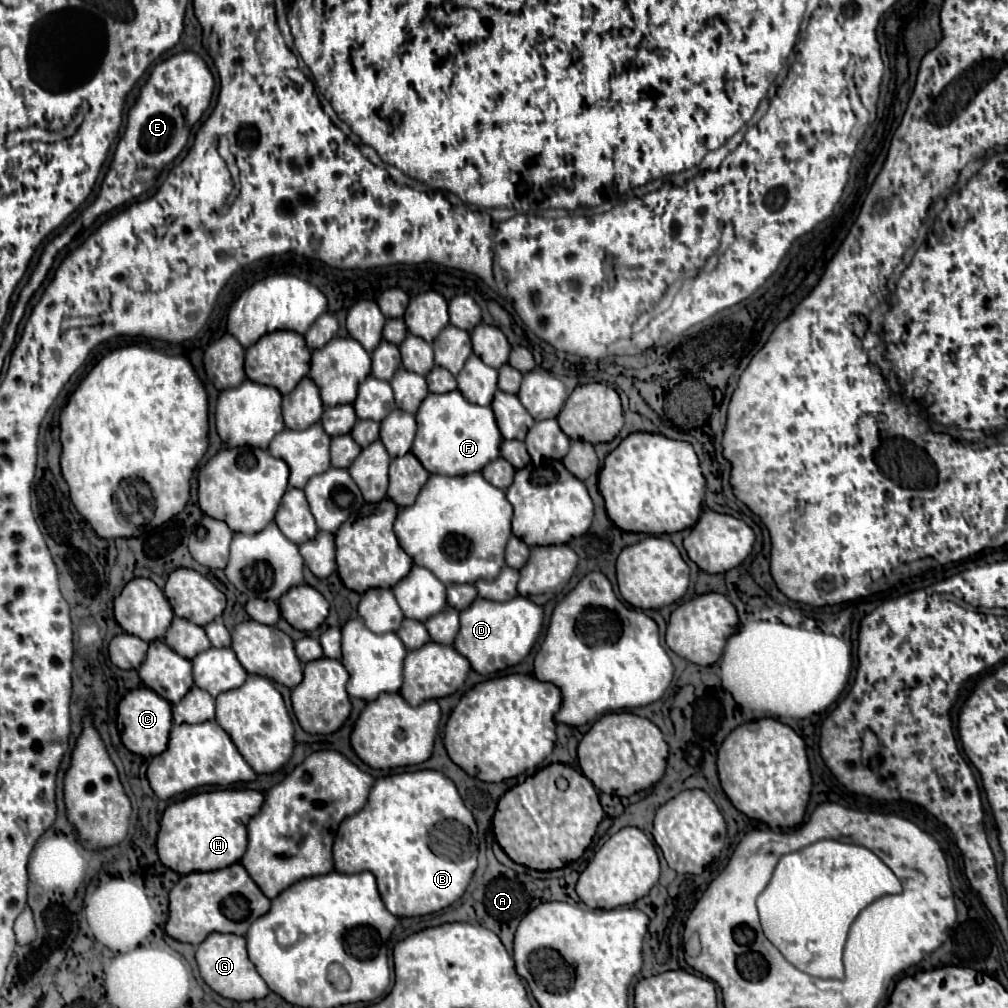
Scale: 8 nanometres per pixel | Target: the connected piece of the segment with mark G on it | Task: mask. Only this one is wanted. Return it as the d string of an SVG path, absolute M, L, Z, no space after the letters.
M209 934L199 946L195 960L199 964L199 974L205 980L209 988L213 988L217 994L229 1000L245 1002L245 1000L259 1000L269 994L267 984L263 978L257 974L253 962L247 956L245 948L245 938L235 936L235 934Z

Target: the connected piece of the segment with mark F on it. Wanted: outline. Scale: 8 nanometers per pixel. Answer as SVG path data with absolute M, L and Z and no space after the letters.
M459 390L447 394L429 394L415 418L417 436L411 452L431 474L455 476L479 472L487 462L499 458L499 446L503 438L495 424L493 410L489 406L475 406L467 402Z

